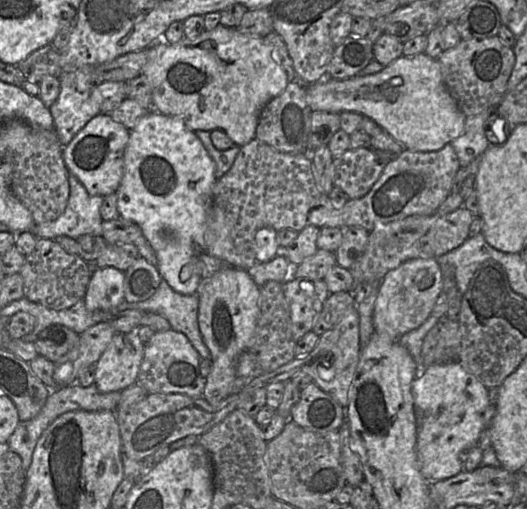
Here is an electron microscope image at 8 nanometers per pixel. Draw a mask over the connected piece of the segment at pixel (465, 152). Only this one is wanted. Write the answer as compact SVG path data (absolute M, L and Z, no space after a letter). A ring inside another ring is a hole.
M491 107L480 114L466 116L463 132L450 142L461 167L467 167L491 145L486 138L484 126L493 112L495 112L495 108Z

